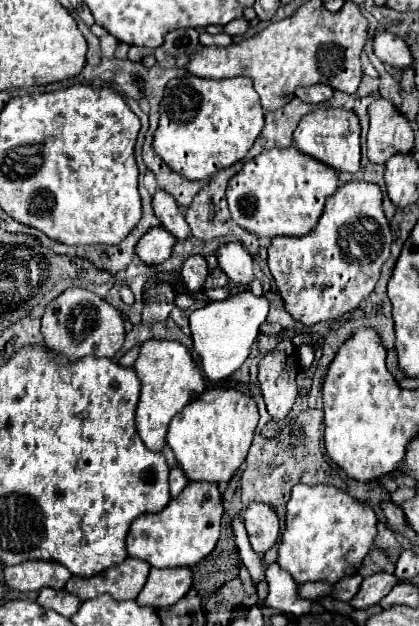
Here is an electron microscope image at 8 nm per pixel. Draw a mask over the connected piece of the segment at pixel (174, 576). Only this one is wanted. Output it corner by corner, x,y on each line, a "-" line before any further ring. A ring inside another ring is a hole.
152,568
148,582
138,594
136,602
140,606
152,608
168,608
176,604
192,586
190,568

